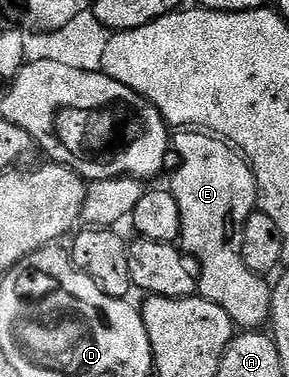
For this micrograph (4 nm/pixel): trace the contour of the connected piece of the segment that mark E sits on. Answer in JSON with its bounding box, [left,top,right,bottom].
[171,128,273,332]

